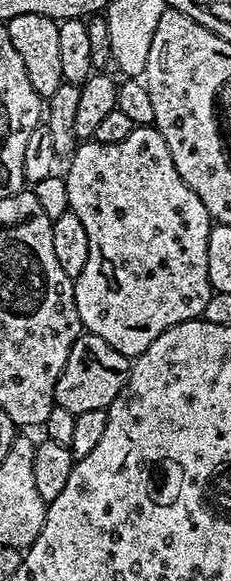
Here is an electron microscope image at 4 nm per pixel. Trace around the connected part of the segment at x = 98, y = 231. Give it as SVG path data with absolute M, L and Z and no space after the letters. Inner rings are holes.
M135 125L132 136L125 140L120 140L120 144L100 144L93 140L86 140L75 149L69 159L70 171L65 171L66 187L68 188L68 200L70 201L70 211L76 216L80 216L80 221L84 223L84 232L88 232L88 264L84 264L84 272L74 279L74 299L76 300L76 312L82 321L82 329L87 334L100 336L116 352L120 352L125 358L135 359L143 354L168 328L172 328L181 322L191 322L194 318L202 318L206 312L206 305L212 293L210 276L208 270L208 242L210 240L210 228L212 219L208 208L204 208L204 200L184 184L180 172L176 172L176 164L172 164L172 152L168 152L168 144L164 136L153 125Z

